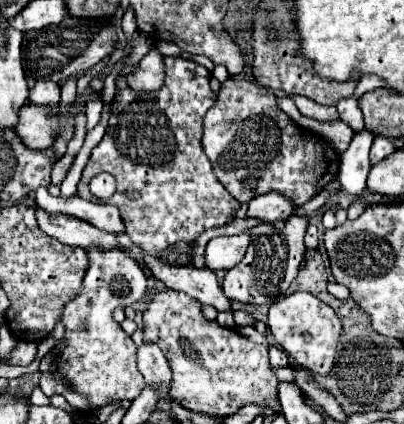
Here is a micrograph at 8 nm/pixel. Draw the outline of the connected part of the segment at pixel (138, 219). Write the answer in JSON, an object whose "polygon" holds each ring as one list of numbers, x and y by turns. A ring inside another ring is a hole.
{"polygon":[[170,56,164,58,164,66,166,66,166,80,164,86,156,92,134,92,128,88,124,78,116,82,118,92,112,104,110,122,102,142,92,150,92,156,82,172,82,180,78,184,78,196,94,202,96,198,88,190,90,178,98,172,110,172,116,178,118,188,134,188,138,192,138,196,132,198,126,190,118,190,106,202,114,204,120,210,126,234,138,248,142,248,142,254,164,258,170,264,186,262,188,266,192,266,192,256,188,252,174,252,172,248,180,242,194,242,202,232,232,222,236,218,236,210,240,208,240,204,218,182,218,178,212,172,212,164,202,150,202,120,204,114,216,102,216,94,208,86,210,80,208,70,196,62]]}

